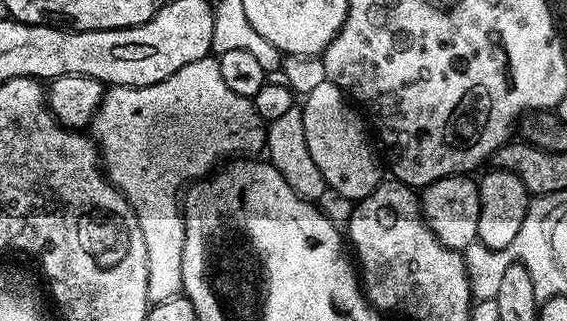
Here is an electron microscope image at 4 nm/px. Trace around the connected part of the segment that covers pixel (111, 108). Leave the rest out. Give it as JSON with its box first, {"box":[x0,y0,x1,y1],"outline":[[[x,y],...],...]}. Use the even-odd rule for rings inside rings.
{"box":[92,56,328,303],"outline":[[[214,56],[184,64],[180,72],[172,72],[172,76],[168,76],[168,80],[160,84],[109,87],[94,117],[92,137],[100,147],[100,161],[106,177],[126,195],[134,215],[138,217],[140,232],[144,234],[148,252],[148,299],[151,303],[172,300],[182,294],[180,256],[184,248],[184,224],[180,191],[184,184],[207,177],[219,163],[231,156],[253,155],[250,153],[260,149],[266,142],[267,159],[280,171],[299,197],[318,202],[328,190],[323,174],[316,167],[308,150],[301,107],[289,109],[279,119],[265,126],[253,101],[244,96],[236,96],[236,92],[232,92],[232,88],[224,84],[224,76],[220,76],[220,64]]]}

